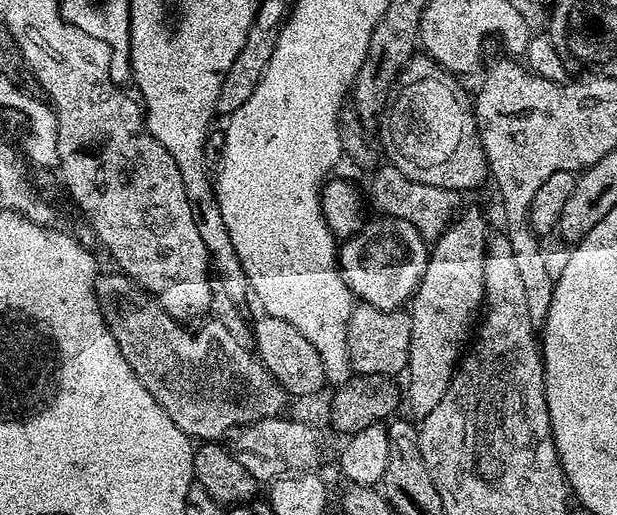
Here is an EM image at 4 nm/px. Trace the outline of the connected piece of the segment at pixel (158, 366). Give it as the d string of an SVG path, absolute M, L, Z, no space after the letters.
M100 273L95 279L105 324L136 376L188 438L219 440L250 422L284 413L287 391L248 347L247 351L235 340L225 323L207 322L190 330L126 274L114 273Z

